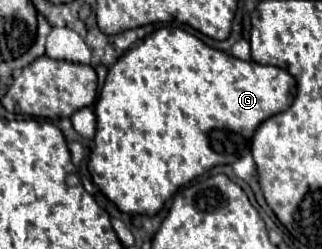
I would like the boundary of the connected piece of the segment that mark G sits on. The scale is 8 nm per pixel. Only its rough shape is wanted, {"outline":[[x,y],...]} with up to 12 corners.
{"outline":[[164,26],[108,70],[94,184],[154,216],[296,80]]}

